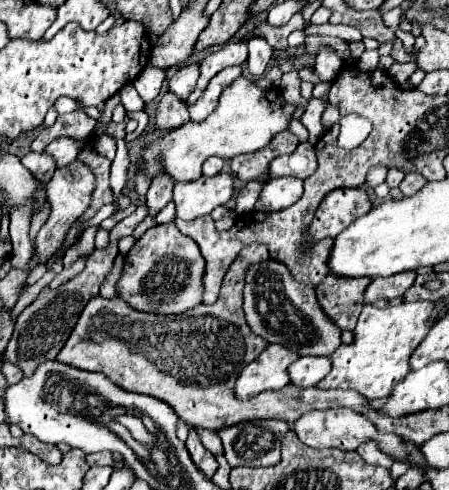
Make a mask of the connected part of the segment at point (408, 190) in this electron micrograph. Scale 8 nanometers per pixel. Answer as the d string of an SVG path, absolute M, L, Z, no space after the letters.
M409 172L409 174L405 174L405 178L403 178L403 182L401 182L401 192L403 192L403 196L413 196L413 194L417 194L423 186L425 186L425 178L421 176L421 174L417 174L417 172Z

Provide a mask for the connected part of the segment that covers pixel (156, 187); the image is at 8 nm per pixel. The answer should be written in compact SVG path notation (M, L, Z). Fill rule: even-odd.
M159 172L155 174L155 178L151 178L151 188L147 192L147 206L149 206L149 214L157 214L169 200L171 200L171 190L173 190L171 178L167 178L167 174Z

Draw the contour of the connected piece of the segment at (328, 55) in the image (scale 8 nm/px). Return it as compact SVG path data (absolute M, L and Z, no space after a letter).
M321 50L319 56L315 58L315 76L321 82L329 82L337 76L341 68L341 60L335 56L333 50Z

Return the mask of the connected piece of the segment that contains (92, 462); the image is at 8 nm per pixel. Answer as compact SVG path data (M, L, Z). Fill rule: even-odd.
M97 452L97 454L91 454L85 458L89 466L113 466L113 468L121 468L123 464L113 464L113 458L111 458L111 452Z

